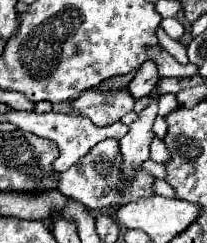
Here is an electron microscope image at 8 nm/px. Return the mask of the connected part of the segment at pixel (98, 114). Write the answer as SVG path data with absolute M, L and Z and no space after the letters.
M127 88L121 90L87 90L71 102L75 114L89 118L97 126L109 126L119 122L135 106L135 98Z

